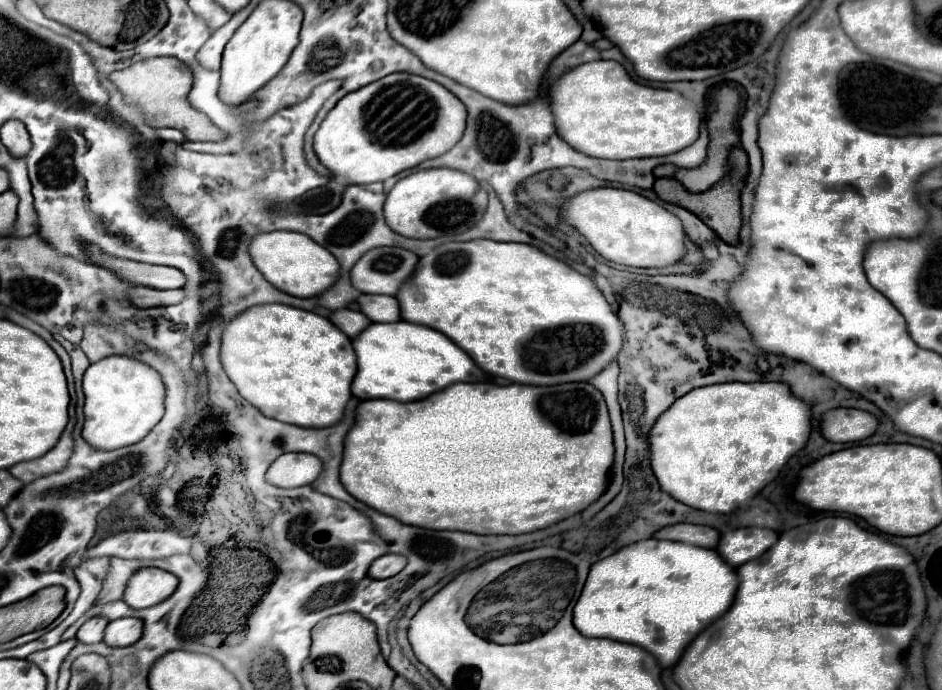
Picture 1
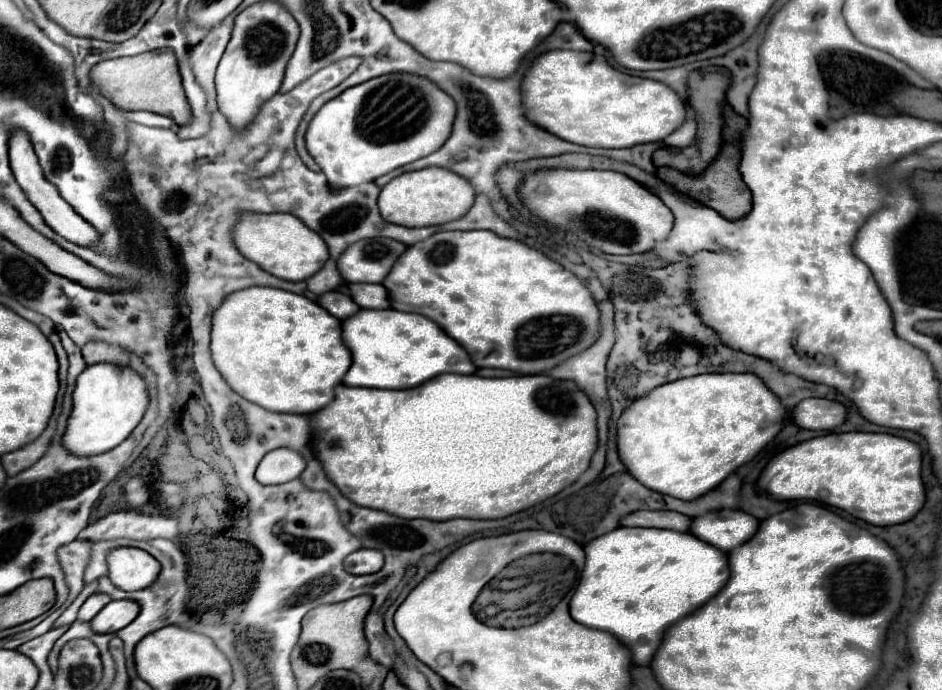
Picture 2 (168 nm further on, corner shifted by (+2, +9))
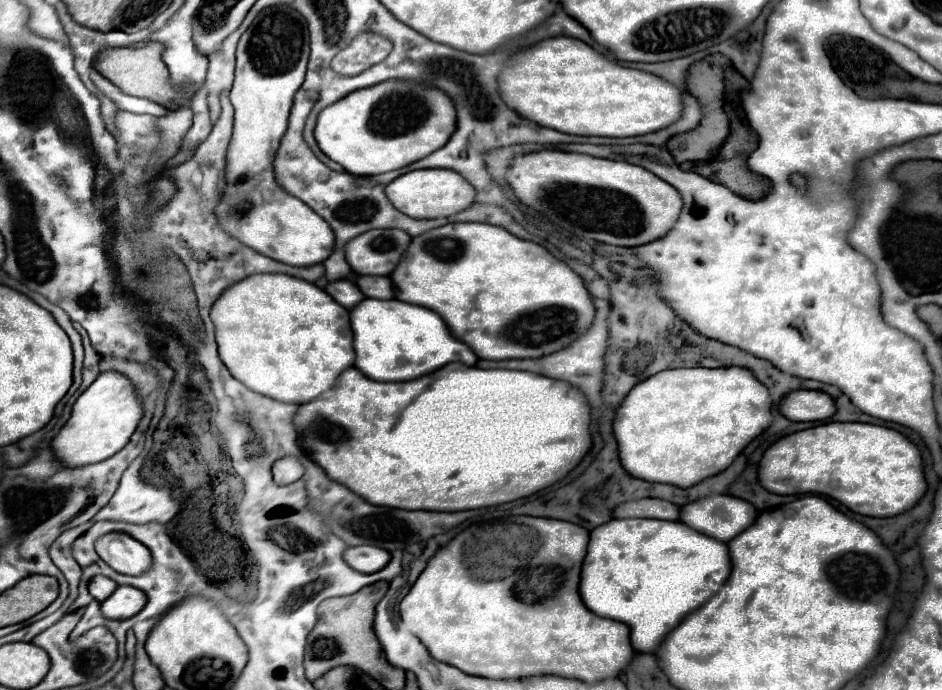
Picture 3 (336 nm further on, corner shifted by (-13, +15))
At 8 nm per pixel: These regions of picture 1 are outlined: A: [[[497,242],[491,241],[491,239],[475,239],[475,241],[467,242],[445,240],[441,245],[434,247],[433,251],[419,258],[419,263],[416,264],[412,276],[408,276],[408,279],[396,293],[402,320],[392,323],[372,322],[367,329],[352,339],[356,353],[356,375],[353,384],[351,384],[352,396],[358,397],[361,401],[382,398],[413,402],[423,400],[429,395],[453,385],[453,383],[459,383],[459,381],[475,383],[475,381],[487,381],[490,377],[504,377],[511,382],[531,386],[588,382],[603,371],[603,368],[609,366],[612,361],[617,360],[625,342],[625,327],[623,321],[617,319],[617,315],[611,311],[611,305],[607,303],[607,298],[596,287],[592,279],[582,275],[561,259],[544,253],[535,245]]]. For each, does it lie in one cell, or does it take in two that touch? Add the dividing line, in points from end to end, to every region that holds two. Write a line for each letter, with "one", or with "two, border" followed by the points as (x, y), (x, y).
A: two, border (402, 320), (424, 324), (442, 332), (490, 376)

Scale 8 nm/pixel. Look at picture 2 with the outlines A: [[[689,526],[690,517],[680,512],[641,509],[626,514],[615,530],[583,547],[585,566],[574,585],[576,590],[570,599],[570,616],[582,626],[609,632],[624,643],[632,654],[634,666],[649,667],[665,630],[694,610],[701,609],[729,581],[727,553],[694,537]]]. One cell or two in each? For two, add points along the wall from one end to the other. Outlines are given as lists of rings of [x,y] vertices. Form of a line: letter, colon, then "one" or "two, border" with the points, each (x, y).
A: two, border (620, 526), (657, 527), (688, 532)

